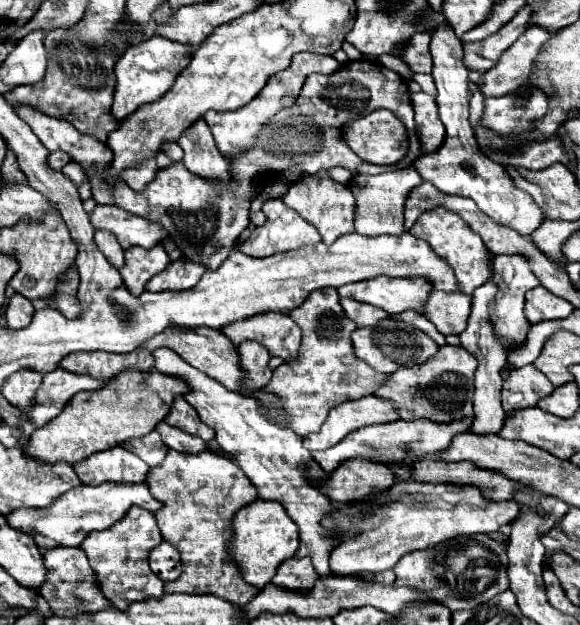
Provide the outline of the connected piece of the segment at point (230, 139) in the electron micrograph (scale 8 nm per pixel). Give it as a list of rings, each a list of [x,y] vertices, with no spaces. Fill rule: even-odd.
[[[301,53],[301,55],[293,57],[291,65],[285,71],[279,71],[277,75],[273,75],[273,79],[269,79],[269,83],[265,83],[267,87],[261,89],[261,95],[257,95],[257,99],[249,101],[245,107],[241,107],[237,111],[225,111],[225,113],[207,111],[203,119],[207,121],[207,125],[209,125],[209,129],[211,129],[213,137],[215,137],[215,143],[217,143],[221,155],[229,163],[233,163],[239,153],[245,153],[245,151],[253,149],[255,143],[257,143],[257,135],[267,125],[267,121],[275,113],[279,113],[281,109],[287,109],[287,107],[291,107],[297,101],[301,85],[303,85],[307,75],[311,75],[311,73],[335,73],[337,69],[339,69],[339,63],[333,57]]]

